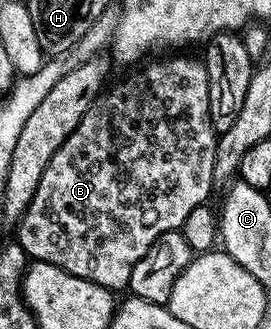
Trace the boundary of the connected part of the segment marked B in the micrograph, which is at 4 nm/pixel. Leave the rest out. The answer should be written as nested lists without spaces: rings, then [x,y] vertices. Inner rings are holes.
[[[180,52],[177,58],[156,58],[153,62],[145,61],[137,65],[133,74],[125,76],[121,82],[116,82],[107,87],[100,97],[93,102],[92,107],[82,116],[78,128],[70,132],[70,136],[54,152],[54,160],[46,164],[46,172],[42,172],[42,180],[38,180],[38,192],[30,200],[30,206],[26,208],[24,215],[18,223],[18,241],[22,249],[27,252],[29,259],[54,264],[82,280],[90,280],[94,284],[102,284],[102,288],[113,292],[123,291],[130,280],[130,272],[142,256],[162,236],[171,230],[180,230],[183,227],[186,216],[194,212],[194,208],[205,205],[209,201],[208,193],[214,190],[212,177],[214,176],[214,156],[216,155],[216,140],[218,131],[212,126],[210,120],[210,84],[208,73],[203,61],[199,57],[187,58],[187,53]]]

